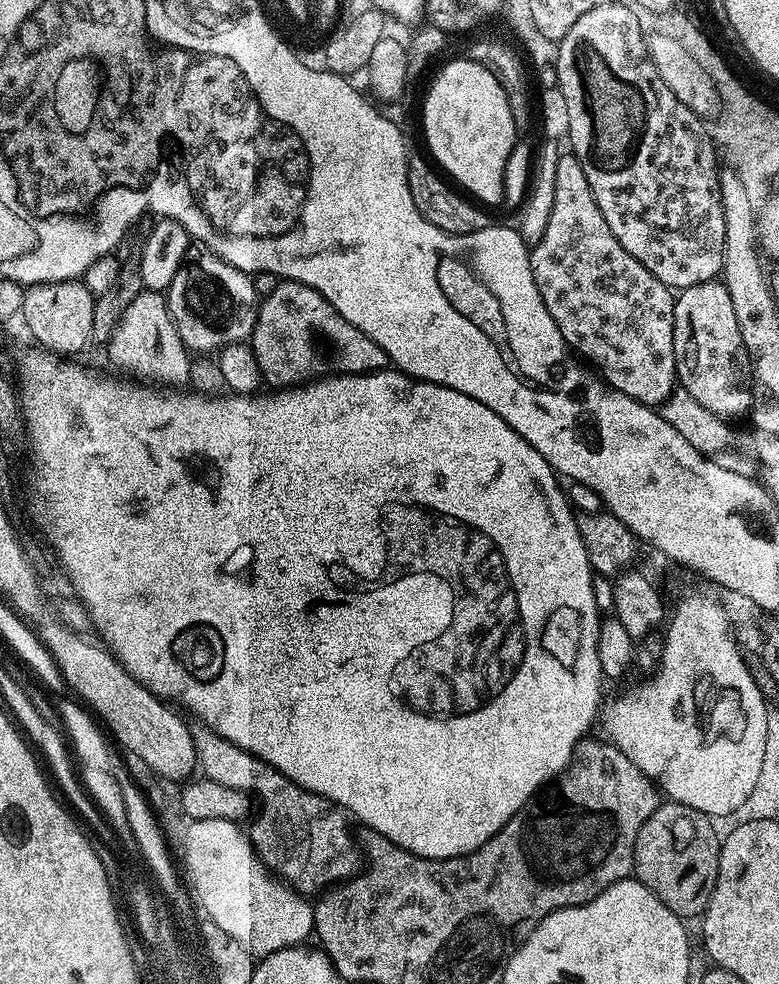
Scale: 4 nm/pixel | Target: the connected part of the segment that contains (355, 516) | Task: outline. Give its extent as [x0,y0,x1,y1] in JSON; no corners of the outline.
[32,370,602,860]

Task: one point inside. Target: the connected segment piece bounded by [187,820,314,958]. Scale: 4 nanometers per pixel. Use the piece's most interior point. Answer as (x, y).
(266, 913)

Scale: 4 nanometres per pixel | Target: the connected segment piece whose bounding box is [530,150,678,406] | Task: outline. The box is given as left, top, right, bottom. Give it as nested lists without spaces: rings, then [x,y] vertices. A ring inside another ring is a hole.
[[[571,150],[561,151],[558,158],[554,210],[550,210],[542,242],[534,245],[530,255],[534,282],[550,318],[558,322],[569,349],[583,357],[609,388],[649,406],[663,404],[677,391],[673,289],[654,278],[614,238],[614,230],[606,226],[594,202],[582,162]]]

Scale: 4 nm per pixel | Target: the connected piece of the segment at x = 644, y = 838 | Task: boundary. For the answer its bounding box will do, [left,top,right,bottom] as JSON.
[632,802,721,918]

